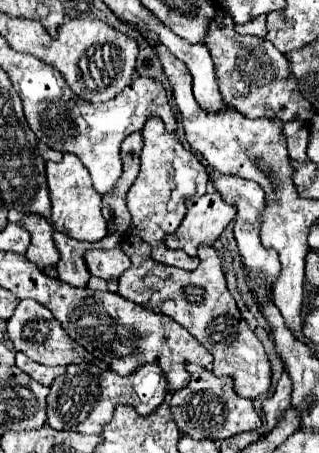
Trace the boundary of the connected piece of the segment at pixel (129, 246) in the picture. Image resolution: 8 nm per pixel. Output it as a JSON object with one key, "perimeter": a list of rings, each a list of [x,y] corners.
{"perimeter":[[[127,236],[121,242],[123,252],[131,258],[131,266],[119,278],[119,294],[141,306],[149,306],[161,314],[171,316],[183,328],[187,328],[215,358],[215,376],[233,376],[235,392],[243,398],[257,398],[271,386],[269,358],[241,316],[233,296],[227,290],[221,258],[213,246],[199,246],[201,264],[187,272],[175,266],[159,264],[151,258],[151,248],[137,236]]]}

